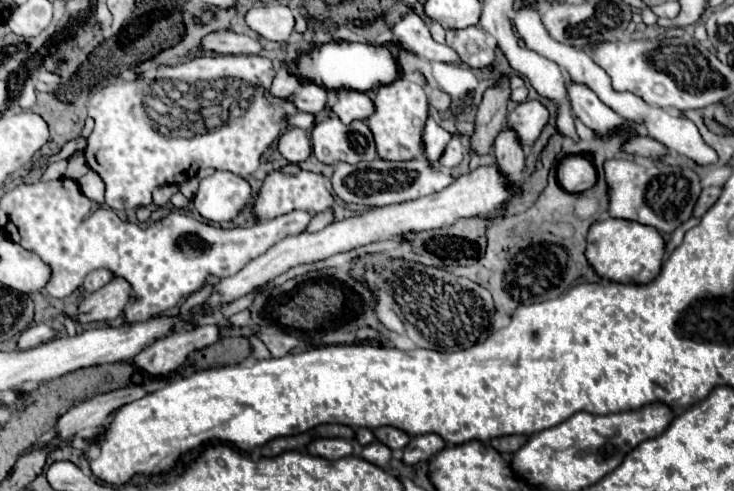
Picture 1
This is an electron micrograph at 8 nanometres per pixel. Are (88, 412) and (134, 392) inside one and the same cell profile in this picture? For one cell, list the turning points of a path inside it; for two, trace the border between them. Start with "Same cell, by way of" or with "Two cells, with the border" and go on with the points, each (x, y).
Same cell, by way of (111, 401)

